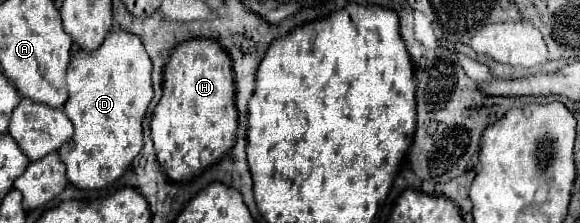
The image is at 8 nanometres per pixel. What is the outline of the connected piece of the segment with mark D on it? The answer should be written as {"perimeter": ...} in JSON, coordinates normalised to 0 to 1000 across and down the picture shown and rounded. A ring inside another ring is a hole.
{"perimeter":[[[195,130],[164,238],[126,238],[116,309],[119,444],[109,471],[129,570],[126,623],[102,668],[116,740],[116,803],[133,848],[181,848],[195,830],[247,668],[247,534],[264,444],[260,265],[240,166]]]}

